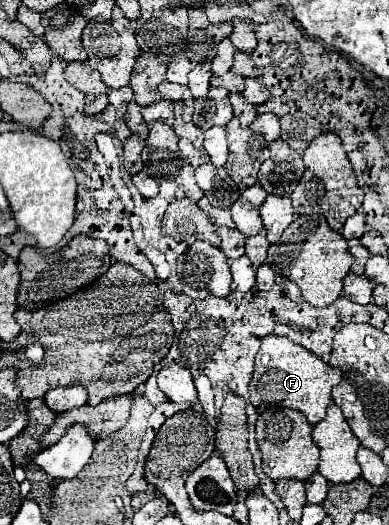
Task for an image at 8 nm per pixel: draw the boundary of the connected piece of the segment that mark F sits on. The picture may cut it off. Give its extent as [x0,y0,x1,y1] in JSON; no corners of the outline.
[249,335,341,425]

